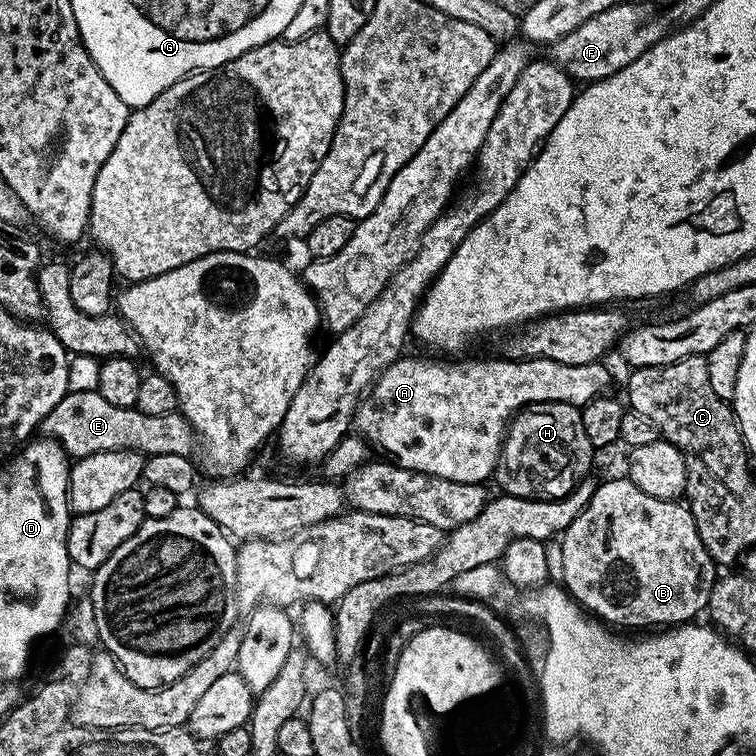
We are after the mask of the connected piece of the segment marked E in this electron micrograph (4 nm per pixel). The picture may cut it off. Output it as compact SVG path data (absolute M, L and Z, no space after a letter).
M69 391L68 395L62 398L62 402L58 402L58 406L54 406L54 410L50 410L50 414L43 422L42 432L47 439L57 440L72 458L98 454L106 450L126 450L127 448L148 456L182 454L191 457L193 455L192 447L197 447L198 444L198 437L192 430L192 424L183 412L177 410L170 414L142 414L136 407L114 406L111 402L106 402L106 398L102 398L102 394L98 391Z

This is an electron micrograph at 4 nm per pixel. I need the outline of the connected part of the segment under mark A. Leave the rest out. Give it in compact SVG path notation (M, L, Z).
M405 355L376 377L356 407L354 428L373 449L381 448L389 461L415 472L425 472L450 482L484 484L495 473L506 429L525 406L575 404L583 406L609 391L612 376L603 363L566 366L553 360L507 358L472 360L469 364L447 364L444 360L419 360Z

